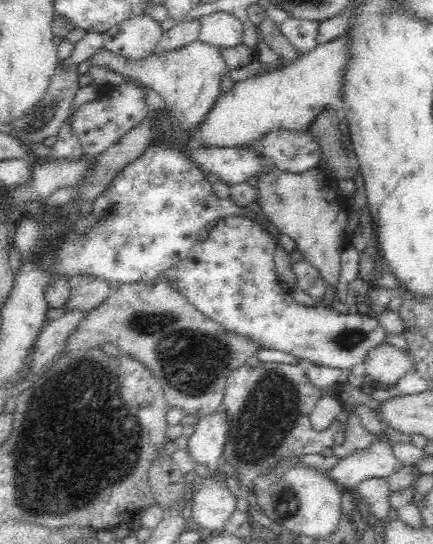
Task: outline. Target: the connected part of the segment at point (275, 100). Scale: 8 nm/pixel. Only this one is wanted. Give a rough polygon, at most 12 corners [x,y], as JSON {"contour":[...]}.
{"contour":[[347,37],[236,82],[192,139],[253,145],[341,99]]}

